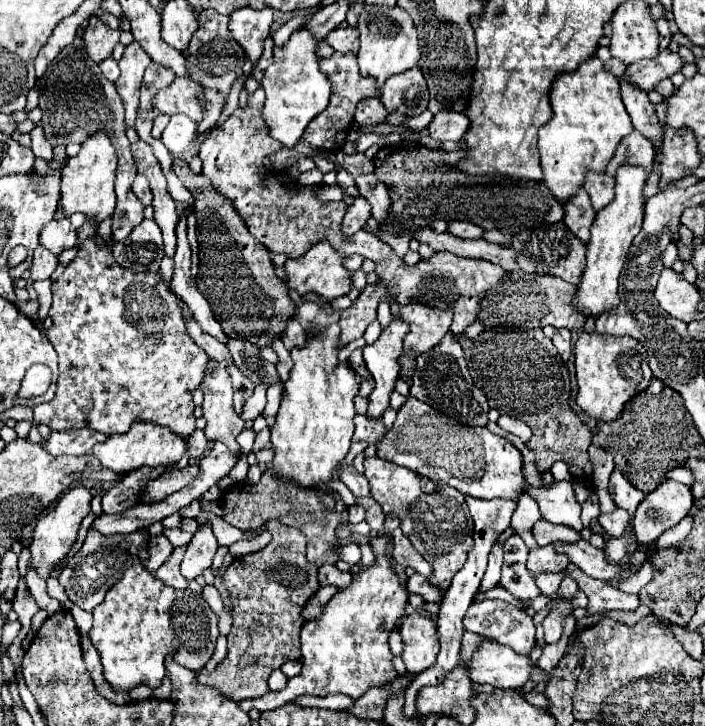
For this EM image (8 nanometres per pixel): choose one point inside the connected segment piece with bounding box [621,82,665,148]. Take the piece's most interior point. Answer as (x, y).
(642, 112)

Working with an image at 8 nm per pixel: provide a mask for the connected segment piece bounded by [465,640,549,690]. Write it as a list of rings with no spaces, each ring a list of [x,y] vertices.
[[[485,640],[465,666],[475,684],[491,684],[495,688],[519,690],[525,686],[527,678],[533,678],[537,684],[549,680],[549,674],[541,674],[527,656],[519,656],[509,646],[501,646],[493,640]]]

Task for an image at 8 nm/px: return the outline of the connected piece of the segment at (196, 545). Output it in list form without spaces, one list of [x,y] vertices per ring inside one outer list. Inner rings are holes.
[[[205,524],[201,526],[193,540],[187,544],[187,552],[185,552],[185,558],[181,562],[181,574],[187,578],[187,580],[195,580],[197,576],[203,576],[203,572],[207,568],[211,568],[211,560],[213,560],[213,554],[217,552],[219,544],[211,532],[211,526]]]

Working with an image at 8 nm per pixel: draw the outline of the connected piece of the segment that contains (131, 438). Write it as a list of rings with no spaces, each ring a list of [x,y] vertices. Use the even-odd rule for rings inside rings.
[[[137,422],[129,428],[125,434],[113,434],[107,438],[107,442],[93,446],[93,454],[99,458],[99,462],[117,472],[117,474],[129,474],[131,470],[137,470],[141,466],[159,466],[165,462],[179,462],[185,452],[185,440],[173,434],[169,428],[153,424],[153,422]]]

